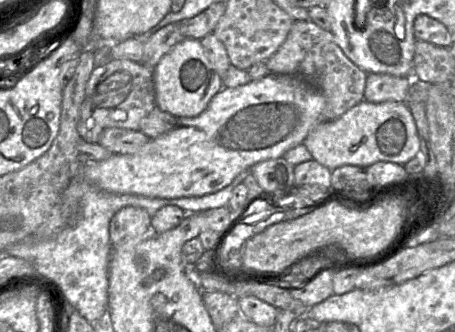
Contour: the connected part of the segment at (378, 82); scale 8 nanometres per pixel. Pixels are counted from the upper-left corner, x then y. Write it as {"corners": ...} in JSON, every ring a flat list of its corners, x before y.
{"corners":[[367,73,364,100,370,103,405,102,413,78,389,74]]}

